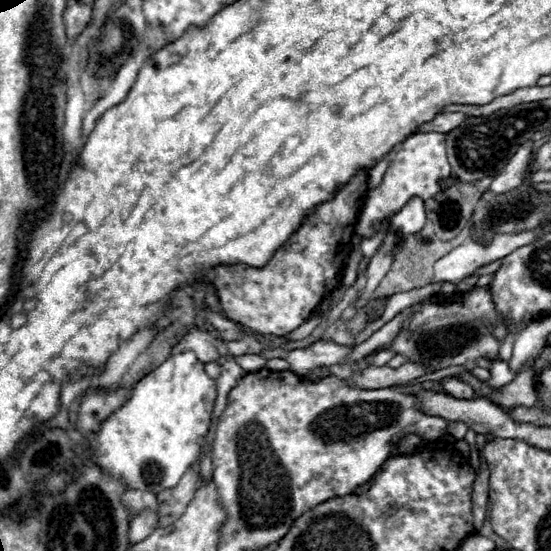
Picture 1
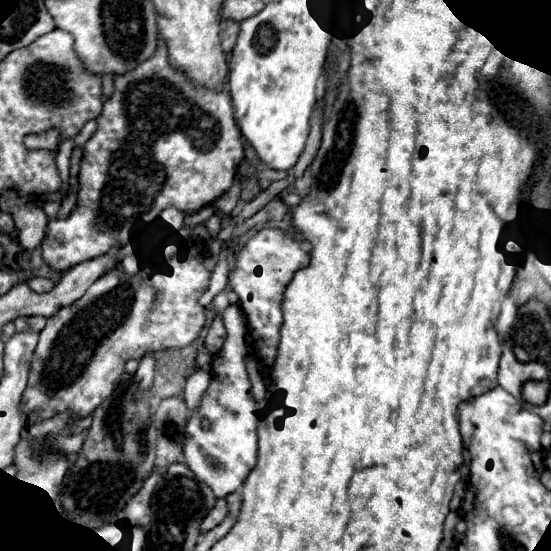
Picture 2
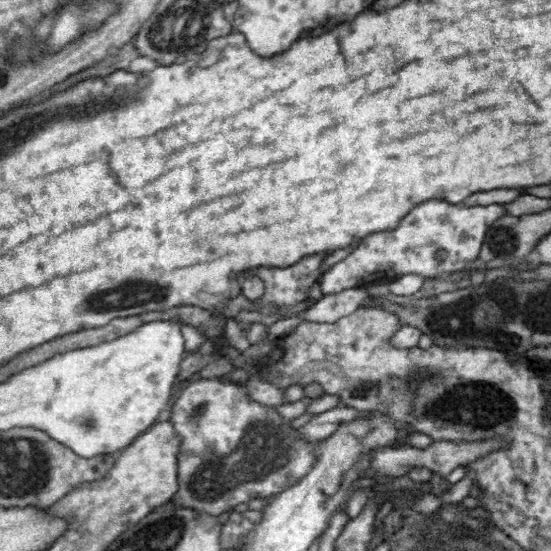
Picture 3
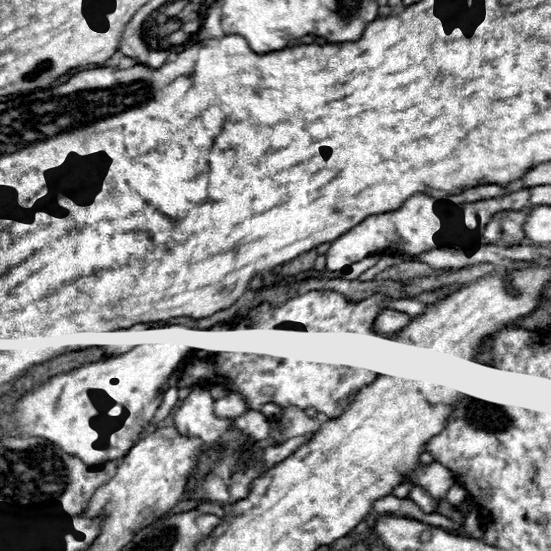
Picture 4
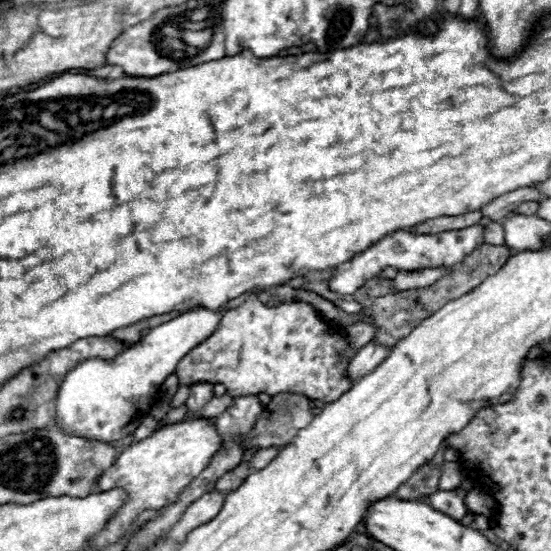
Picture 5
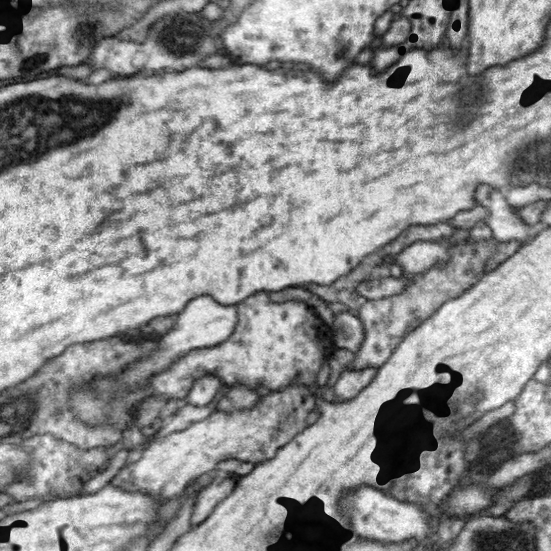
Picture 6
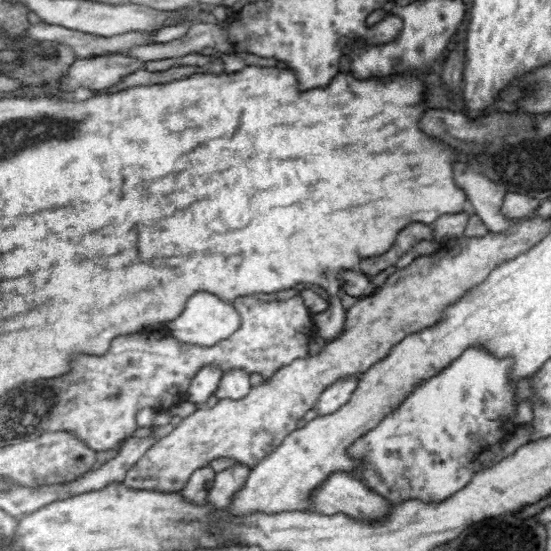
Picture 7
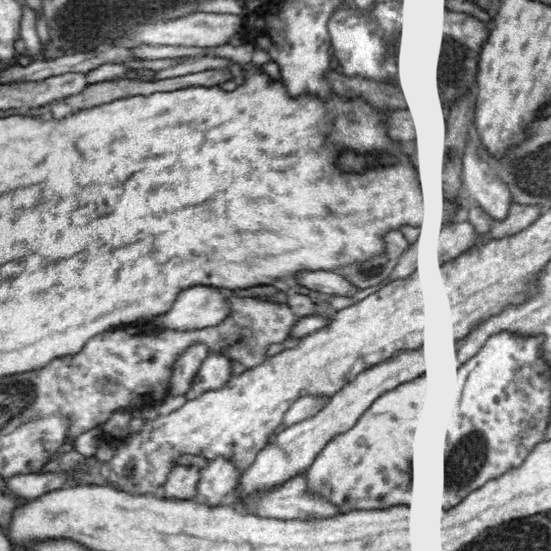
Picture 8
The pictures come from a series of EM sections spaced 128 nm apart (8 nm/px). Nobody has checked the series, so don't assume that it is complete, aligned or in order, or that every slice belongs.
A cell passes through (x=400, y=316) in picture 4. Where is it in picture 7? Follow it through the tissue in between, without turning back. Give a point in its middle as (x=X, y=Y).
(x=340, y=393)

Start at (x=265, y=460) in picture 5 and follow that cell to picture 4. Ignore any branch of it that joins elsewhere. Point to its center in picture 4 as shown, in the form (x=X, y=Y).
(x=271, y=456)

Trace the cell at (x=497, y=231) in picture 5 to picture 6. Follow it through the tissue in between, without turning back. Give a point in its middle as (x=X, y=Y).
(x=482, y=232)

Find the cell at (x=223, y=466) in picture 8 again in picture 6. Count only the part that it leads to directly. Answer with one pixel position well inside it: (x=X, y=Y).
(x=204, y=504)

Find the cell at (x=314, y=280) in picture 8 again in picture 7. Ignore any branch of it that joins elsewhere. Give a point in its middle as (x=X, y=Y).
(x=355, y=284)

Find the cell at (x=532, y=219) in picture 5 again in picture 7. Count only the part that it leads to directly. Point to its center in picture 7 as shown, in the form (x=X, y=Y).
(x=487, y=198)

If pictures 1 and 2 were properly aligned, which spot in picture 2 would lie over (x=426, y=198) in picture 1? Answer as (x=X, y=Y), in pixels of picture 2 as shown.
(x=200, y=428)

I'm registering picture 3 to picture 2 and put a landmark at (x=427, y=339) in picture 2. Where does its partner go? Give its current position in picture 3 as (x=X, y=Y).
(x=240, y=113)

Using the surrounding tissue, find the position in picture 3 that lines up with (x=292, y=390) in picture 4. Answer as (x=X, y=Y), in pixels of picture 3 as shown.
(x=300, y=380)

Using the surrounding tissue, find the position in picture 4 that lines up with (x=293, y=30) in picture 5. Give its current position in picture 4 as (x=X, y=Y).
(x=294, y=30)

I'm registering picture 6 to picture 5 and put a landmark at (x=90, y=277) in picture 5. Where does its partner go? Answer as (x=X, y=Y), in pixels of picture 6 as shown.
(x=91, y=279)

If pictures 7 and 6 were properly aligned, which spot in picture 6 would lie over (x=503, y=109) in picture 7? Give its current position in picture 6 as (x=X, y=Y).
(x=496, y=106)

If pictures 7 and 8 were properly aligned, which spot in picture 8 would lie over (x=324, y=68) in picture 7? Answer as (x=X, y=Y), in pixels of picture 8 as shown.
(x=319, y=60)

